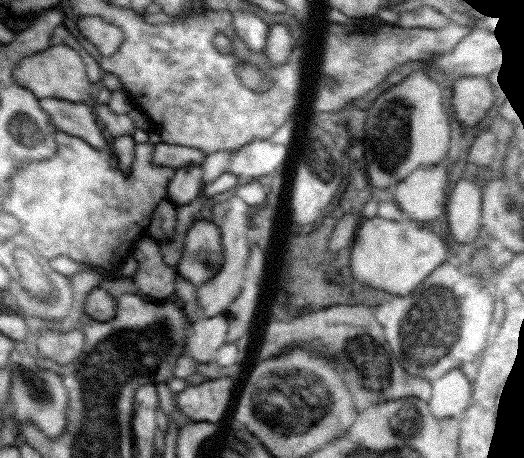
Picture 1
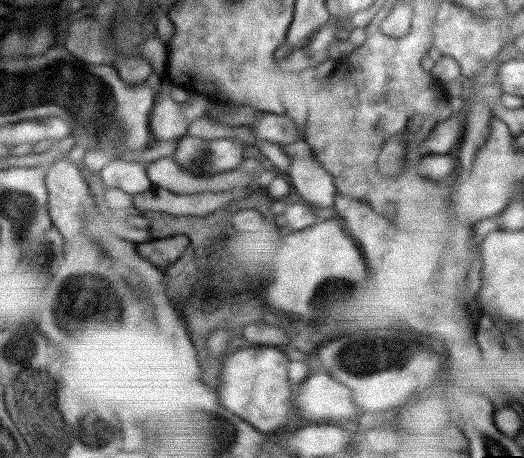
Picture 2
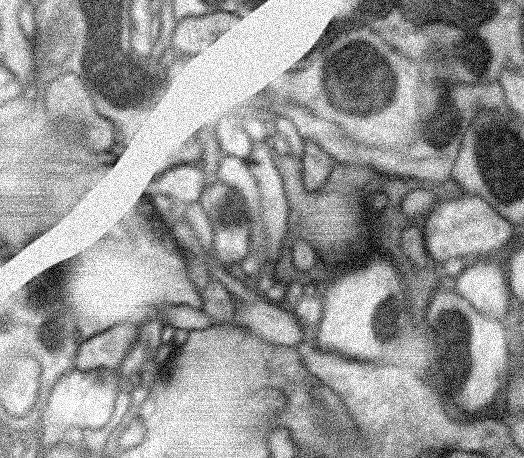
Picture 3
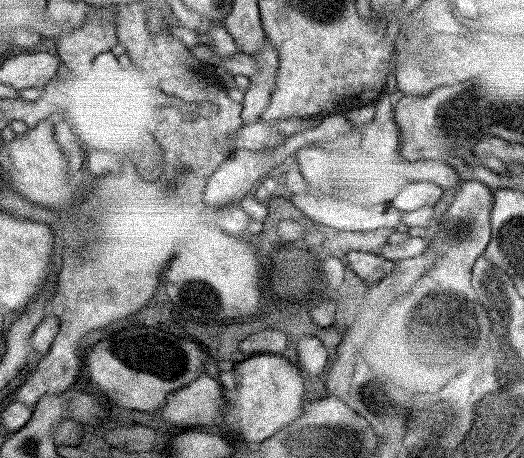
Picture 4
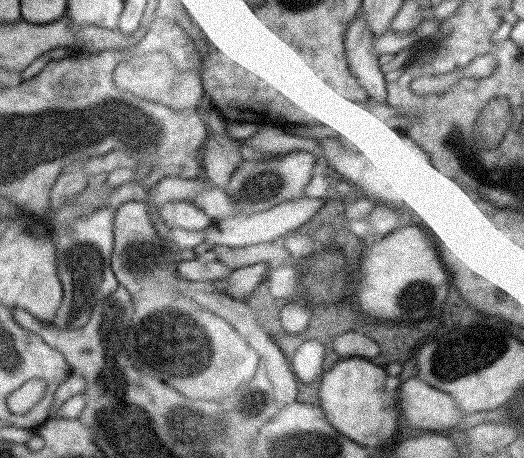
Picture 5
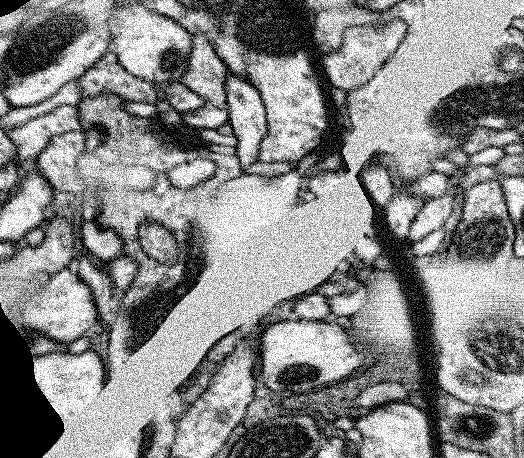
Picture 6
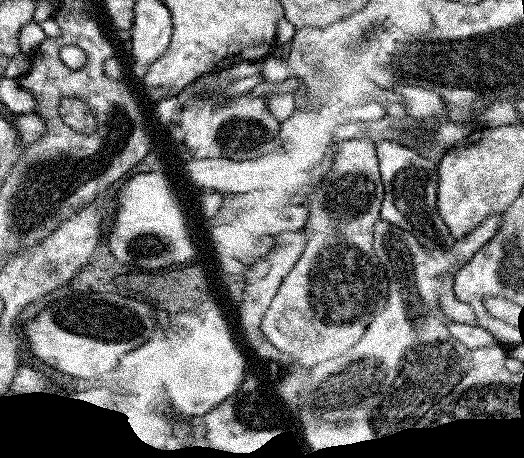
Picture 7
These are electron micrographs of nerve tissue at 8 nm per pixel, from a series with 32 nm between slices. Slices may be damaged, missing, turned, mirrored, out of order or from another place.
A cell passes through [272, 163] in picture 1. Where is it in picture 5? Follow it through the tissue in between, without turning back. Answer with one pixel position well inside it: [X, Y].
[380, 184]

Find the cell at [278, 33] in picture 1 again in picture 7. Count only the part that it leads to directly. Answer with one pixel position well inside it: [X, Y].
[29, 128]

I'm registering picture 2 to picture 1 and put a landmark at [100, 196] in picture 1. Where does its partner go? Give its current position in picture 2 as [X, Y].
[240, 49]

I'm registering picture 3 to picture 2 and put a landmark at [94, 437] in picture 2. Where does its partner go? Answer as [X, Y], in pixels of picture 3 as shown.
[477, 50]

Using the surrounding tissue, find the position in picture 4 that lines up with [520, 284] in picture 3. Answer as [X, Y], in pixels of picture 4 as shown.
[193, 439]

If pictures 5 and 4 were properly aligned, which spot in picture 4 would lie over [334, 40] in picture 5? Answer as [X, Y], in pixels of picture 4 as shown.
[289, 57]

